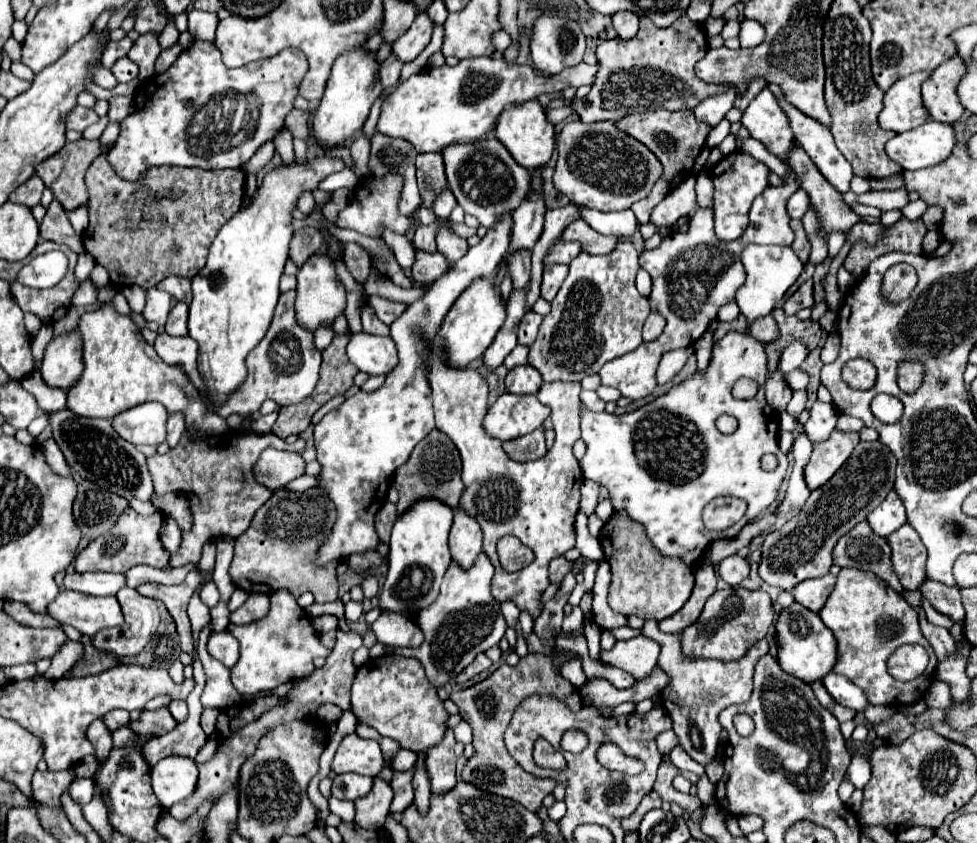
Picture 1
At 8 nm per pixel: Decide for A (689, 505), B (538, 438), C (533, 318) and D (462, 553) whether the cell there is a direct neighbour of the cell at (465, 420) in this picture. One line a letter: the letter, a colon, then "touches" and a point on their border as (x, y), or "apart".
A: touches (580, 421)
B: touches (518, 460)
C: apart
D: touches (477, 524)

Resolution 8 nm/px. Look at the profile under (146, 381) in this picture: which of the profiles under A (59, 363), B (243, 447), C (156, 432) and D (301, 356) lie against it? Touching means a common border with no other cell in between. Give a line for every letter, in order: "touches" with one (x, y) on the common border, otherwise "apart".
A: touches (82, 360)
B: touches (206, 436)
C: touches (141, 403)
D: touches (217, 413)

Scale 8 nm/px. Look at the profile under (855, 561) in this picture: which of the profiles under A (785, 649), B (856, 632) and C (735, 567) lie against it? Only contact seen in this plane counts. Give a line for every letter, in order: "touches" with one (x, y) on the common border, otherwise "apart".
A: apart
B: touches (874, 575)
C: apart

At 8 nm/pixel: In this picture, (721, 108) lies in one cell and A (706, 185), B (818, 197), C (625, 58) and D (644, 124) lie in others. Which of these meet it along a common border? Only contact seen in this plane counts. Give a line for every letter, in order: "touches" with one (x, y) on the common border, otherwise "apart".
A: apart
B: apart
C: touches (709, 97)
D: touches (700, 121)

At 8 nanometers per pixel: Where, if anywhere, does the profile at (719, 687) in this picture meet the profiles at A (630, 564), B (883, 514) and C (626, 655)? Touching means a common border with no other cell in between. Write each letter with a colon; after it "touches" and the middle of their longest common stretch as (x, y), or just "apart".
A: touches (651, 618)
B: apart
C: touches (656, 643)

